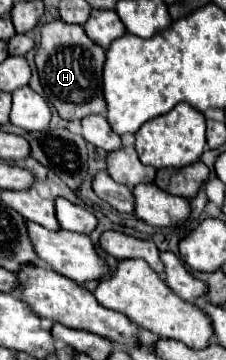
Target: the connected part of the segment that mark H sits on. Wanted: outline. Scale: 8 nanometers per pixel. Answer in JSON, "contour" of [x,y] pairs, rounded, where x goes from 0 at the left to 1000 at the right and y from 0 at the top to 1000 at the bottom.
{"contour":[[[239,56],[195,67],[177,83],[186,117],[159,144],[159,183],[204,278],[239,289],[283,333],[363,333],[398,317],[469,317],[469,278],[451,256],[460,139],[381,100],[363,72],[310,72],[274,56]]]}

